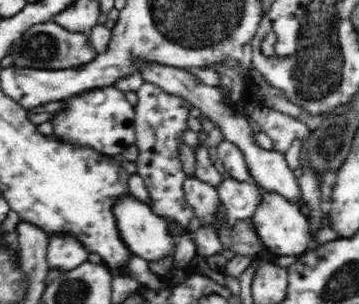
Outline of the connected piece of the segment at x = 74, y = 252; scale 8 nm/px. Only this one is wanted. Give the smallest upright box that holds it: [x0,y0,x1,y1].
[46,233,88,273]

